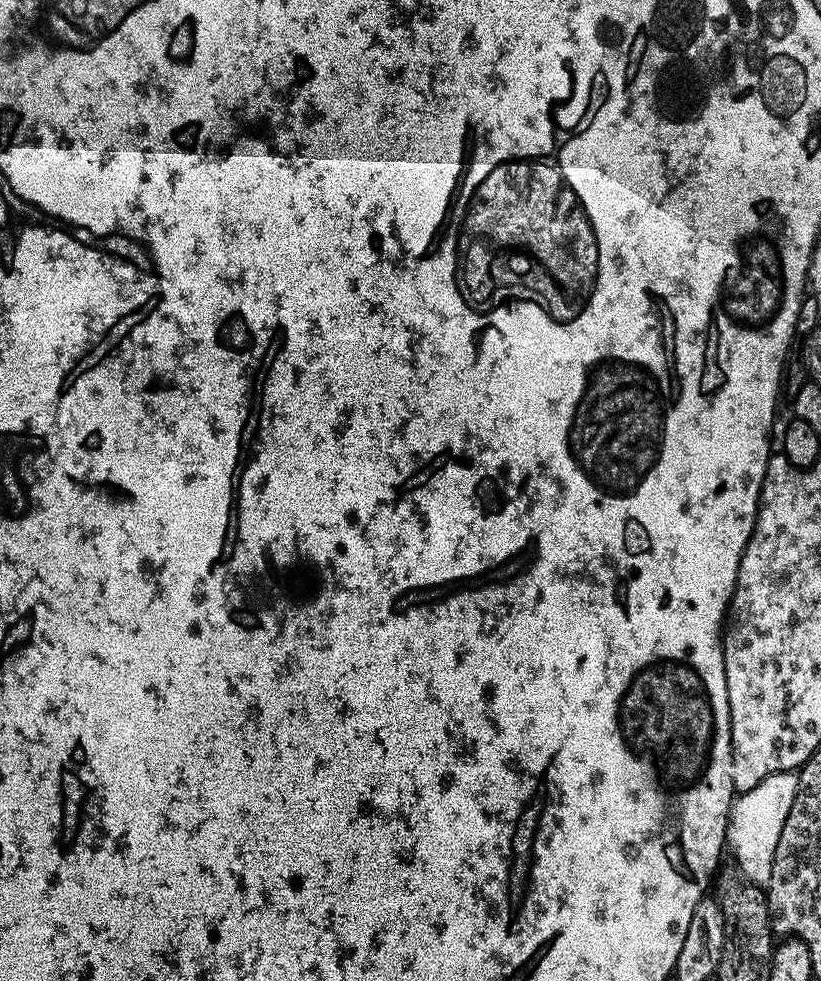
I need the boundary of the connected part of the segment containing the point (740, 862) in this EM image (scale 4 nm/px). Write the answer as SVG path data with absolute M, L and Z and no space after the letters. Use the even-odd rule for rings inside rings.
M779 772L770 774L754 790L739 793L732 801L732 811L728 814L727 847L732 848L735 867L752 884L766 886L770 882L770 870L774 866L774 850L778 850L778 834L782 834L782 826L786 826L786 814L790 814L790 806L794 806L794 798L798 790L799 775L796 772Z

